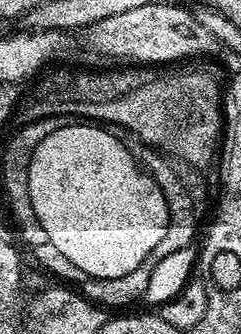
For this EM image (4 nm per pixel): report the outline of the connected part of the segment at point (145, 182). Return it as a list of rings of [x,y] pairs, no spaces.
[[[63,123],[52,130],[30,156],[28,194],[32,210],[36,210],[40,226],[44,226],[47,241],[80,267],[86,277],[122,278],[124,274],[132,274],[132,270],[156,250],[160,238],[164,238],[170,221],[168,202],[145,167],[134,159],[125,139],[117,140],[97,123],[78,123]]]

